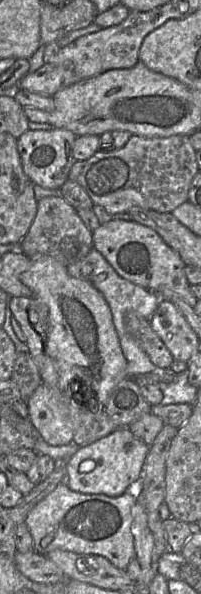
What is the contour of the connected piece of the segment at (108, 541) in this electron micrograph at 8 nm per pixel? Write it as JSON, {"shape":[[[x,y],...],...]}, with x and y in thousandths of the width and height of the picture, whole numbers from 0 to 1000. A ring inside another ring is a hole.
{"shape":[[[303,813],[194,843],[139,864],[124,880],[159,901],[169,928],[229,934],[274,924],[353,928],[388,933],[483,933],[537,941],[572,955],[627,960],[642,946],[672,936],[667,906],[652,896],[657,867],[652,855],[682,842],[672,825],[632,825],[582,837],[542,837],[517,832],[413,832],[353,825],[333,815]]]}

